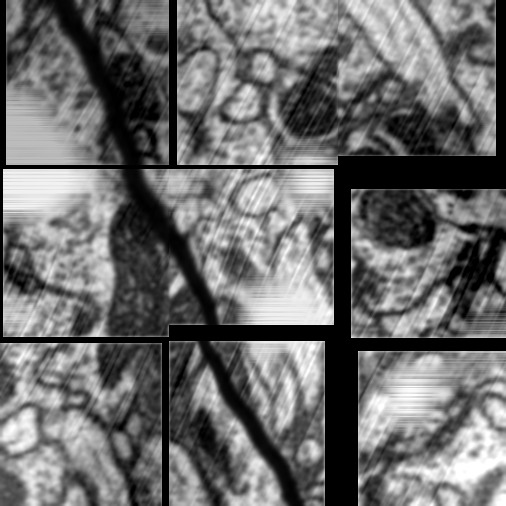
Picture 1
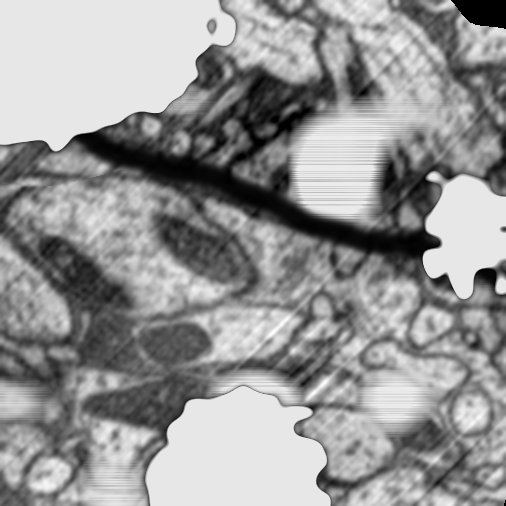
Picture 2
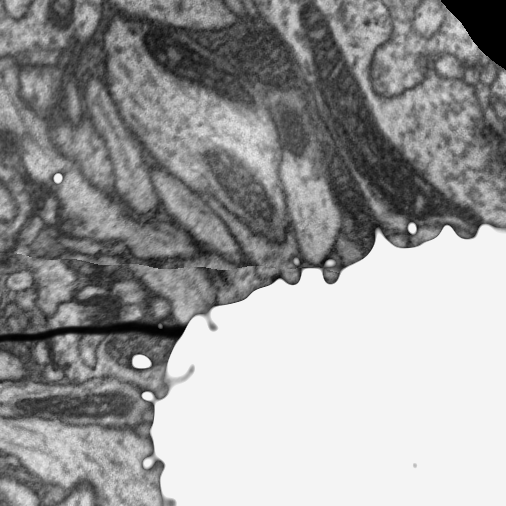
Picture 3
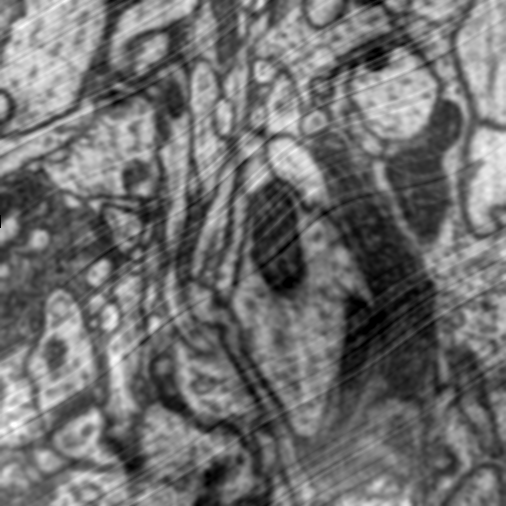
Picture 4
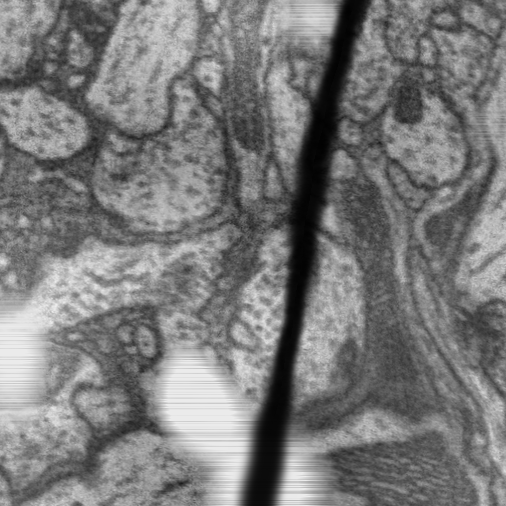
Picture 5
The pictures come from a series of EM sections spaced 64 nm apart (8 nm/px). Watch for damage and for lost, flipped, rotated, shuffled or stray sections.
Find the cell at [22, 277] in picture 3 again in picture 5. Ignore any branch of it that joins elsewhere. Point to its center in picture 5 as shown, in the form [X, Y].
[147, 341]

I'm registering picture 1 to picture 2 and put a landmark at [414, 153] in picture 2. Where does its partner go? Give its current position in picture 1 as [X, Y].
[449, 107]

